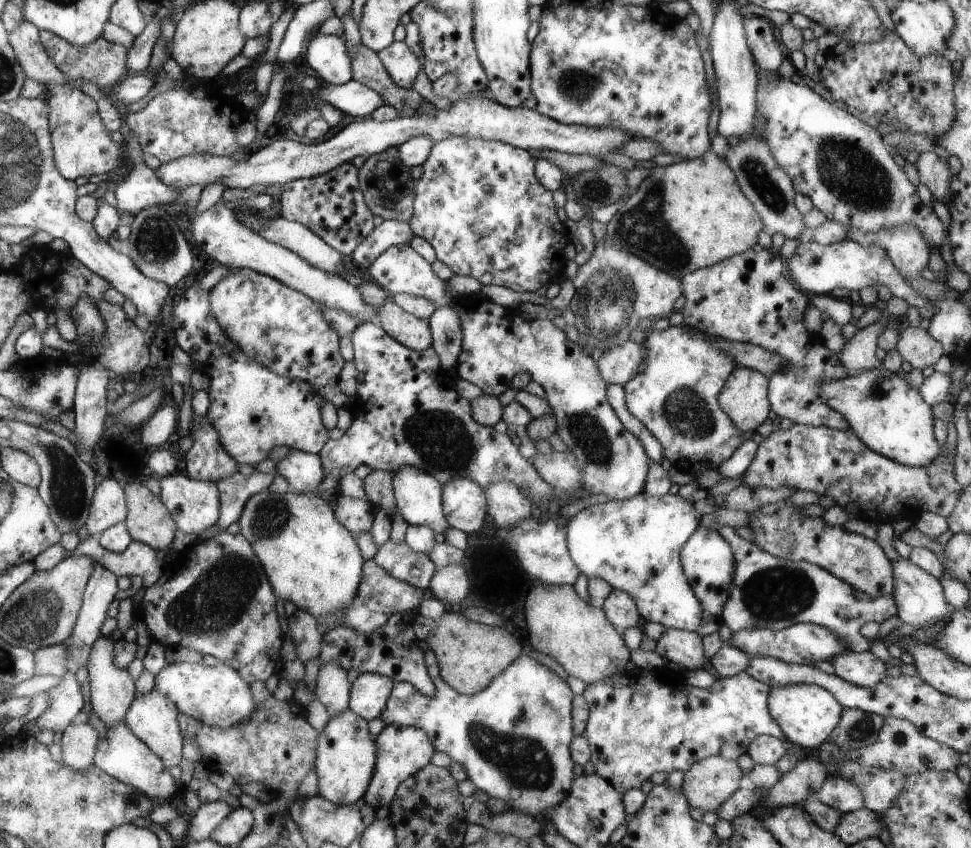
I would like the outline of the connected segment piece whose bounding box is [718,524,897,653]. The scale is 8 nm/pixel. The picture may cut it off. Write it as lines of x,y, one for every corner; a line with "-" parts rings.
726,524
718,529
718,533
728,542
735,558
730,598
726,600
720,618
733,633
748,628
779,631
796,623
808,623
834,630
851,651
860,653
870,651
870,639
860,634
860,628
868,622
882,623
896,616
897,604
892,596
873,598
821,566
772,556
758,545
740,538
736,530

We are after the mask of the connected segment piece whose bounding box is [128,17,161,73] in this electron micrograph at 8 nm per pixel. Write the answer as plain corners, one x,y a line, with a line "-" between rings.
149,18
150,22
146,25
144,32
140,36
135,36
134,44
128,54
128,71
145,72
149,68
152,51
158,36
160,36
160,18

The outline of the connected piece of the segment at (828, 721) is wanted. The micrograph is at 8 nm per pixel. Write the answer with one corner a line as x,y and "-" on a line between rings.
784,684
772,686
769,695
769,711
777,720
786,741
794,747
815,753
822,743
829,741
836,730
845,707
829,691
816,684

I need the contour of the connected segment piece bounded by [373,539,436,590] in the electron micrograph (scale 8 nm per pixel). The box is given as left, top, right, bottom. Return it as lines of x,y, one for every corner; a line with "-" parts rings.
388,539
378,547
373,559
386,572
390,572
390,576
402,582
408,582
416,588
422,588
422,590
428,590
430,580
436,570
436,565
428,558
428,555
414,552
405,540
396,543

